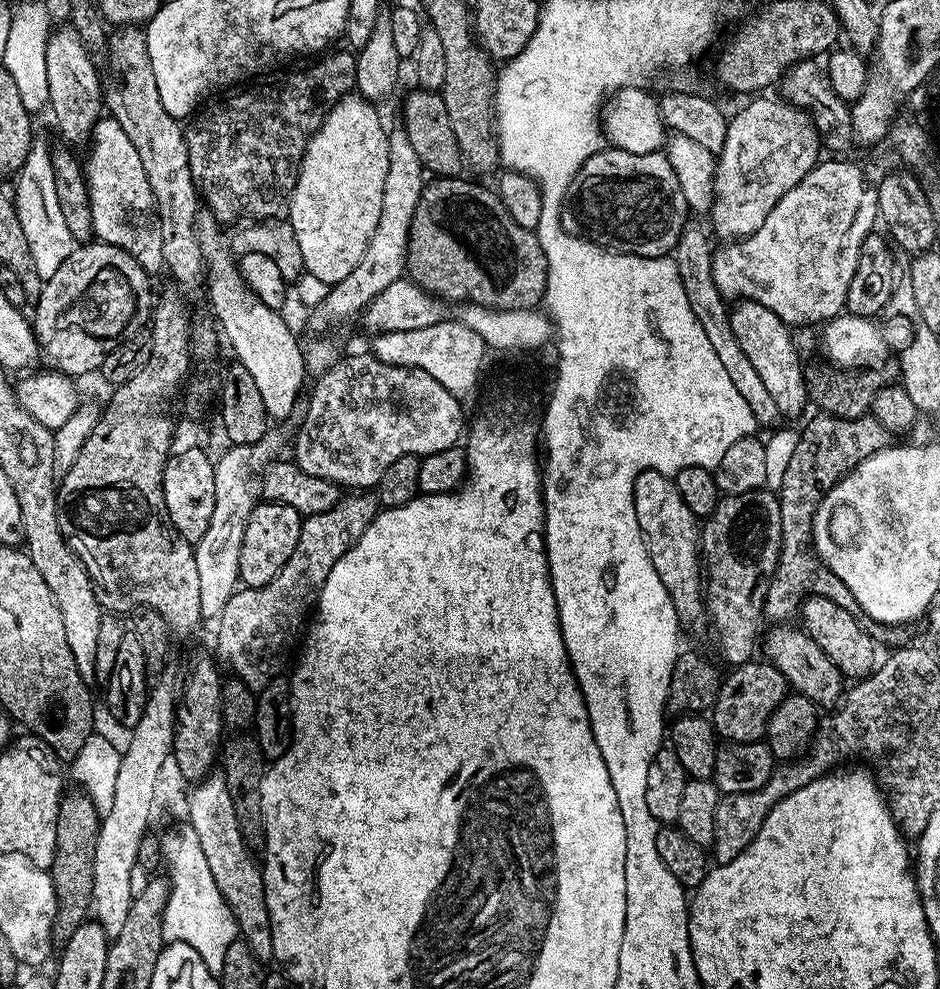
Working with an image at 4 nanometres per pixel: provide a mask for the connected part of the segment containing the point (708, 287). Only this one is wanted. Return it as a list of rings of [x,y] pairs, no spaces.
[[[695,222],[685,224],[679,241],[673,248],[672,259],[678,266],[687,302],[690,303],[690,308],[694,311],[698,322],[702,323],[702,330],[705,331],[706,338],[709,339],[710,346],[714,349],[714,354],[718,356],[722,366],[725,367],[730,382],[737,387],[738,394],[741,394],[746,404],[750,406],[750,410],[753,411],[757,425],[762,428],[764,426],[775,427],[778,424],[776,422],[781,419],[780,411],[775,405],[774,398],[767,393],[762,378],[755,373],[754,366],[751,365],[746,354],[742,353],[742,348],[734,336],[734,330],[730,327],[730,310],[726,298],[718,290],[713,278],[713,255],[713,245],[710,246],[705,232]]]

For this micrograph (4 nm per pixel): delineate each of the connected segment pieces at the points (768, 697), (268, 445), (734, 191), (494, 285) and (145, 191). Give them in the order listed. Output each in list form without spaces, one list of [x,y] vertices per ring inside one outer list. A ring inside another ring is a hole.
[[[767,662],[737,664],[732,673],[725,675],[720,689],[710,709],[712,726],[717,737],[734,744],[745,744],[751,740],[763,741],[766,736],[768,720],[776,707],[789,695],[788,679],[772,664]]]
[[[264,435],[253,444],[231,445],[215,461],[214,470],[214,514],[206,534],[194,546],[198,562],[198,586],[202,590],[201,617],[219,617],[220,611],[230,602],[232,593],[237,591],[240,579],[240,555],[242,538],[246,534],[246,522],[258,503],[258,493],[262,488],[261,476],[268,464],[277,459],[280,440],[272,435]]]
[[[752,98],[748,105],[741,110],[735,117],[734,115],[728,121],[728,129],[726,130],[726,142],[722,146],[722,150],[718,153],[716,162],[716,183],[714,185],[714,195],[712,198],[712,206],[710,209],[710,217],[712,216],[712,228],[721,236],[721,241],[731,242],[739,240],[742,236],[749,236],[758,230],[758,226],[762,226],[762,222],[766,222],[766,214],[770,214],[770,210],[774,210],[774,206],[778,206],[778,202],[782,198],[782,194],[786,194],[790,190],[794,190],[794,186],[798,186],[798,182],[802,182],[802,178],[806,178],[806,174],[810,174],[810,170],[818,163],[822,156],[822,141],[820,133],[816,130],[811,116],[807,111],[801,110],[783,99],[777,100],[756,100],[760,98]]]
[[[432,178],[427,181],[418,198],[418,206],[414,206],[414,218],[410,222],[410,234],[408,235],[408,267],[406,269],[407,279],[422,290],[429,292],[440,300],[447,300],[453,305],[477,304],[494,310],[522,310],[523,308],[537,307],[544,299],[544,292],[548,288],[548,263],[546,254],[542,250],[540,240],[531,228],[518,226],[510,214],[506,214],[506,206],[502,206],[500,197],[496,195],[491,187],[483,188],[480,184],[471,184],[465,178]]]
[[[101,115],[87,141],[88,161],[83,161],[88,183],[93,233],[97,241],[126,250],[149,274],[165,271],[162,258],[162,222],[154,202],[154,190],[142,170],[142,158],[134,150],[134,142],[126,138],[126,130],[110,115]]]

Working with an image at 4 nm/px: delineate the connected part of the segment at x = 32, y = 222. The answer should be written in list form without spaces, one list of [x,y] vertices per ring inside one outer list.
[[[40,138],[33,139],[28,151],[26,162],[18,173],[20,181],[14,188],[14,203],[16,213],[22,222],[22,230],[26,230],[26,242],[30,242],[30,254],[34,254],[34,262],[38,266],[38,274],[43,281],[48,280],[66,262],[71,254],[74,241],[71,238],[69,227],[66,226],[65,217],[61,207],[58,206],[57,195],[54,190],[54,167],[51,166],[52,148]]]

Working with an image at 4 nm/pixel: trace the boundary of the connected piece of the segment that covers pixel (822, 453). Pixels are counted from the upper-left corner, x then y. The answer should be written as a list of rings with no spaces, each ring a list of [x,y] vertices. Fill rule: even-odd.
[[[816,414],[805,428],[799,429],[800,437],[794,454],[783,475],[778,497],[782,514],[781,552],[777,568],[768,581],[768,593],[764,599],[764,616],[772,622],[788,622],[797,615],[806,596],[825,596],[838,606],[852,608],[850,590],[833,574],[814,551],[812,526],[816,512],[829,490],[846,473],[856,468],[870,454],[889,447],[890,433],[872,415],[843,420],[837,416]]]

